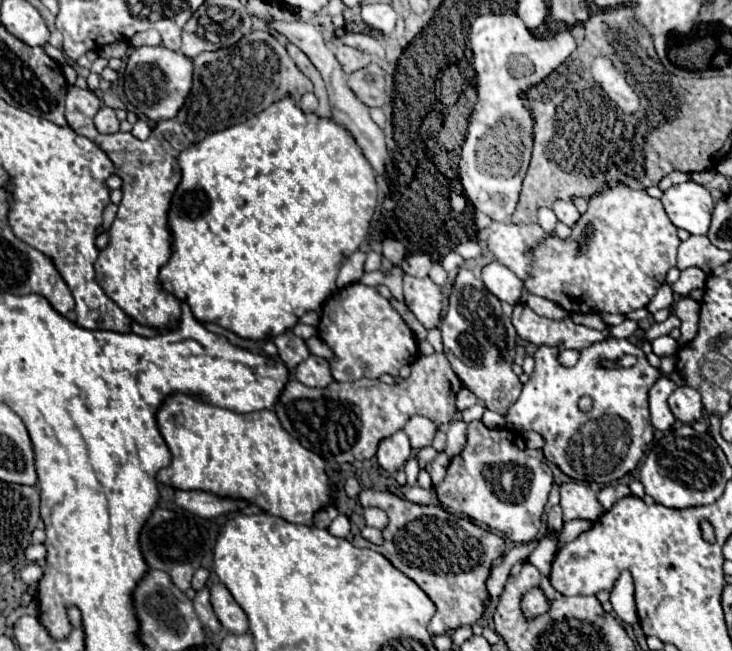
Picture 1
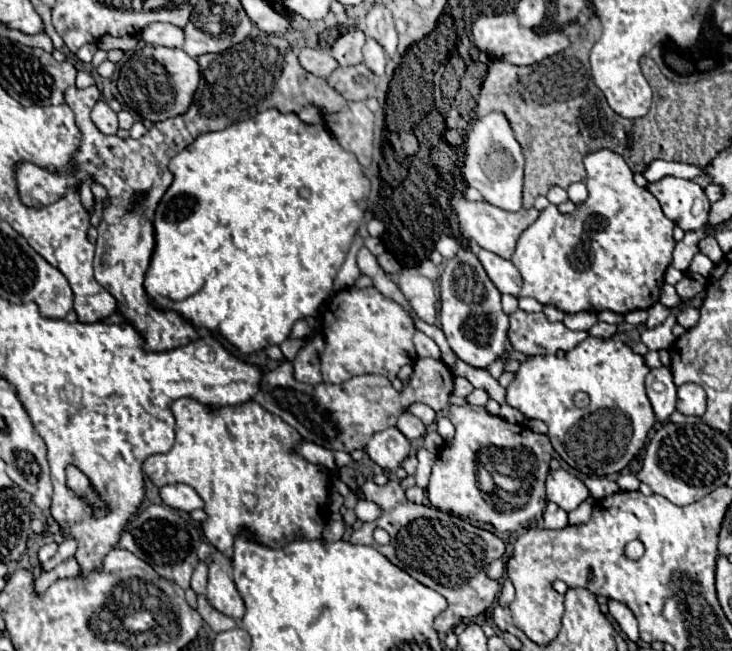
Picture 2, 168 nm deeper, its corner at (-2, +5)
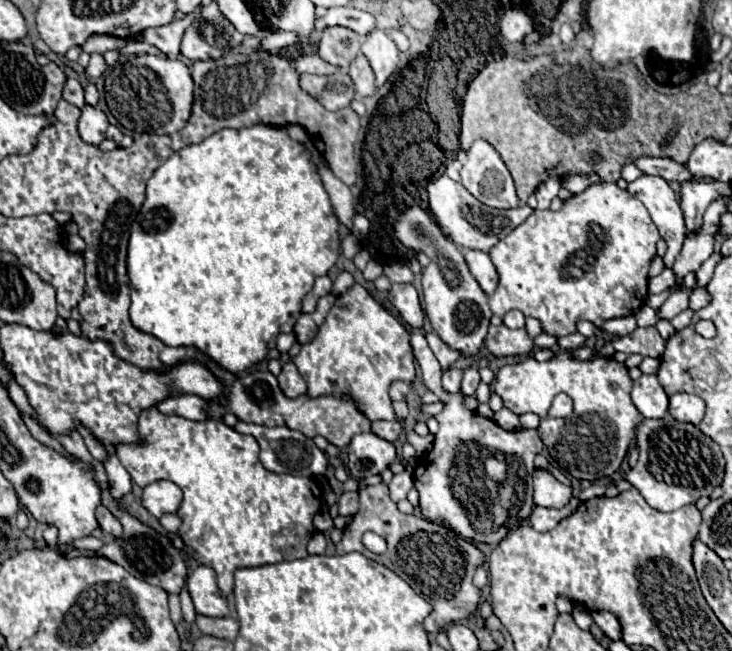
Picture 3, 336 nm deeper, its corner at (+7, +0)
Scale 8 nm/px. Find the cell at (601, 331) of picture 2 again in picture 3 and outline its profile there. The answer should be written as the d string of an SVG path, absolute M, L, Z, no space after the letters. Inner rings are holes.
M574 332L574 334L568 334L568 336L558 338L558 346L562 350L576 350L576 348L580 348L584 344L586 344L586 336L582 336L580 332Z

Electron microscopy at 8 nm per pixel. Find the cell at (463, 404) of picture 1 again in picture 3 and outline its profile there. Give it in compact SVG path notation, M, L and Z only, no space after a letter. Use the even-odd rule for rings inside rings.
M450 368L448 372L442 374L442 388L450 394L460 392L460 382L462 382L462 370L458 368Z

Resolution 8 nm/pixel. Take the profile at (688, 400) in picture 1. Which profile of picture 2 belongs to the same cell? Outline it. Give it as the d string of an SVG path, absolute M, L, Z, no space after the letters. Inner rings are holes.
M685 383L677 391L677 411L683 415L701 417L705 413L705 391L701 385Z

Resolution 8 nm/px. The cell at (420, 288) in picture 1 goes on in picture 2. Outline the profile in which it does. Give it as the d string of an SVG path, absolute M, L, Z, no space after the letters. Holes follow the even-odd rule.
M403 269L399 275L399 289L411 309L417 313L419 319L425 323L435 323L437 311L435 311L435 285L431 279L419 275L415 269Z

